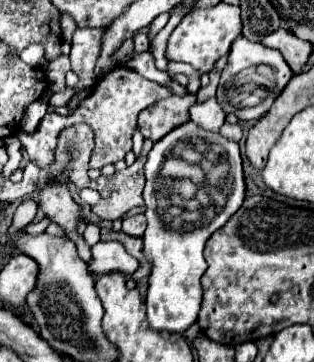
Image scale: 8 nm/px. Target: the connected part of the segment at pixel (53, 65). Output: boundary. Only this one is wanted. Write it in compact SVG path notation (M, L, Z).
M60 54L56 60L52 60L48 64L48 82L50 82L50 90L52 92L62 92L66 86L64 86L64 76L66 72L70 70L70 60L66 54Z

